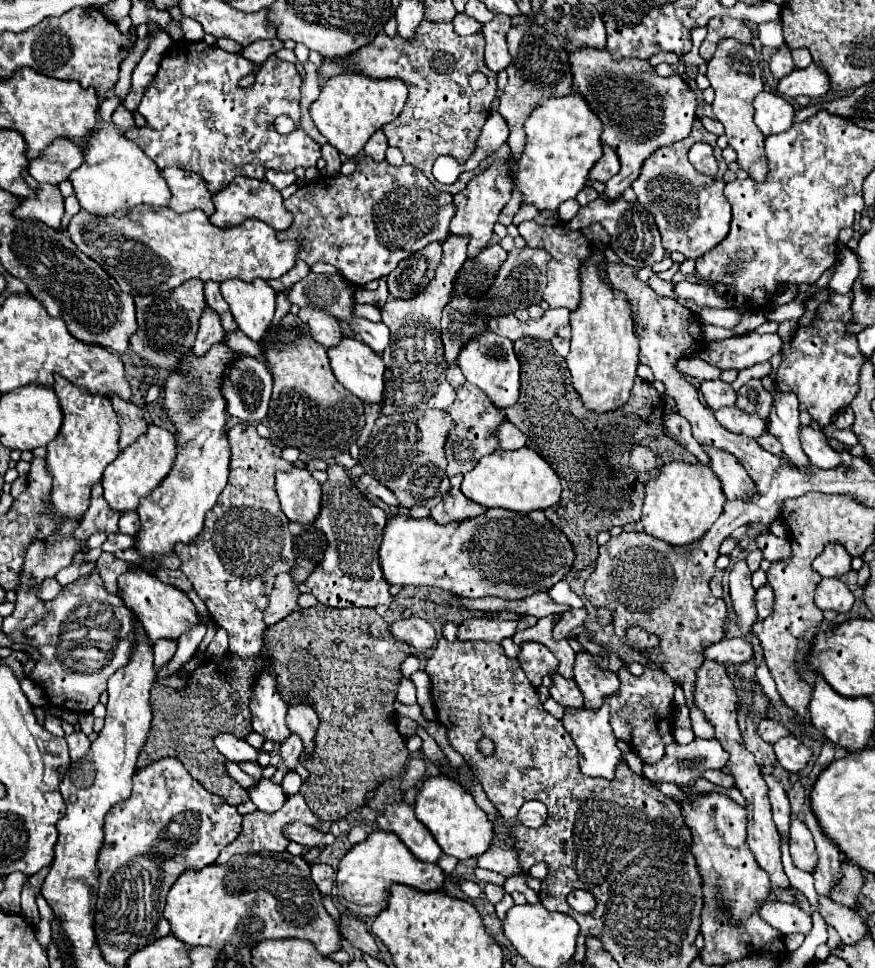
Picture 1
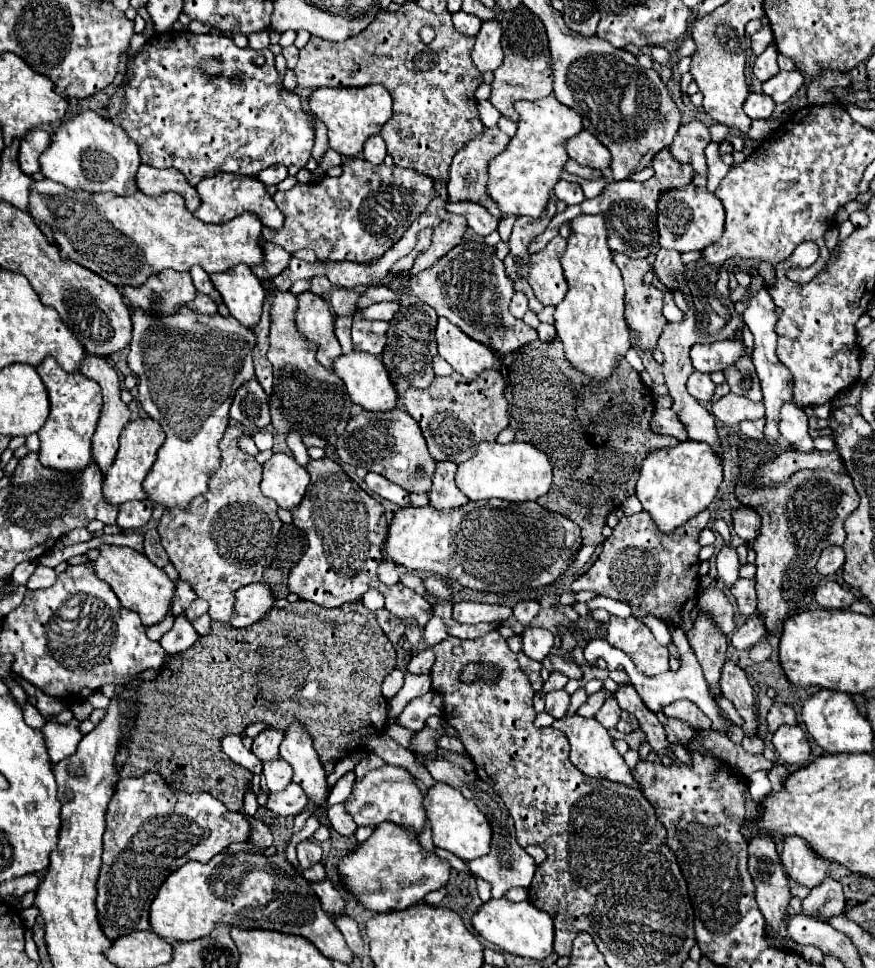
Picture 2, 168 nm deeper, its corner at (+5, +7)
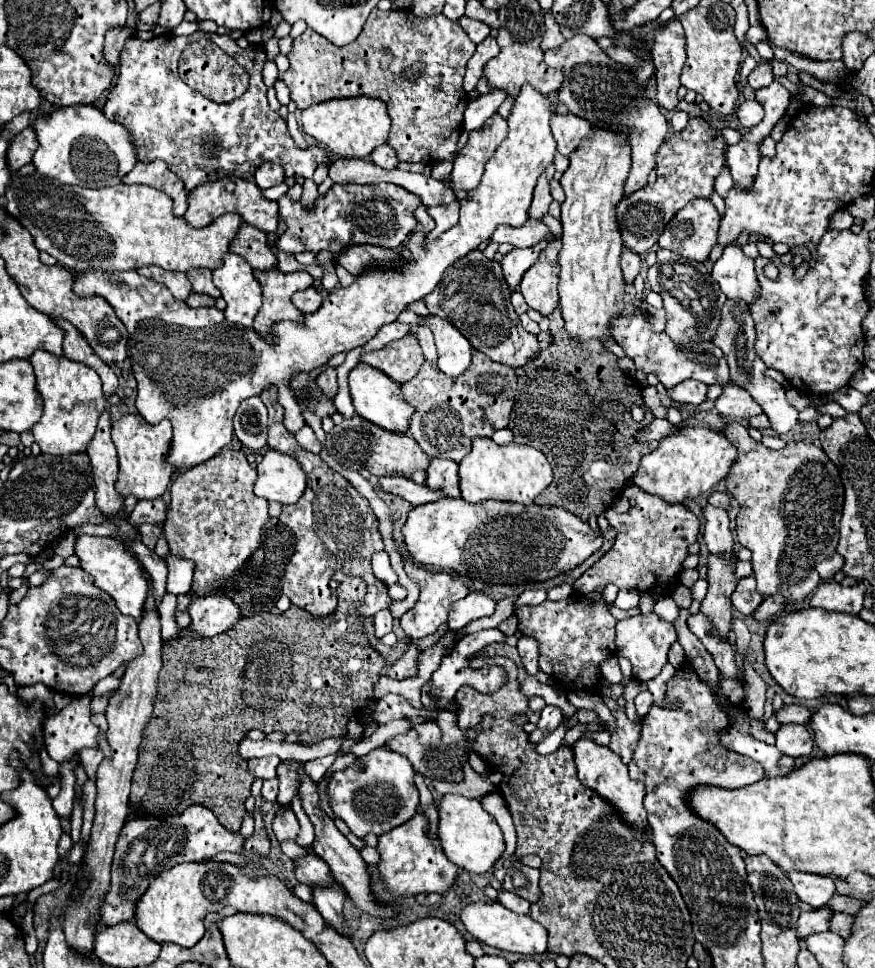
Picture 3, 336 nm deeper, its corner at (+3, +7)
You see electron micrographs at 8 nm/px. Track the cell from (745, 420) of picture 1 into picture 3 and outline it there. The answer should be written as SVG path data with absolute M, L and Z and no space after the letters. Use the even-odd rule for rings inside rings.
M725 385L723 393L715 401L715 407L723 417L733 419L749 419L763 413L763 409L755 403L755 399L739 385Z

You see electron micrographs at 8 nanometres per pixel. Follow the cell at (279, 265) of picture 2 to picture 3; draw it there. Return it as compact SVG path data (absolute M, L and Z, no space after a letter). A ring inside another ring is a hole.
M243 223L235 235L235 239L229 245L231 253L241 255L253 269L267 271L277 267L277 259L273 251L267 245L267 237L263 231Z

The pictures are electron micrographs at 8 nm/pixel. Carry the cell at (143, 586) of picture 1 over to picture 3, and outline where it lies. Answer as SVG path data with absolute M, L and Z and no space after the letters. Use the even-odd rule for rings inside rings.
M79 535L75 541L75 555L81 561L79 567L93 577L95 587L107 591L115 599L119 611L135 619L143 615L143 601L147 597L147 579L141 573L141 563L135 557L131 557L123 549L123 545L119 545L119 541L115 541L113 537Z

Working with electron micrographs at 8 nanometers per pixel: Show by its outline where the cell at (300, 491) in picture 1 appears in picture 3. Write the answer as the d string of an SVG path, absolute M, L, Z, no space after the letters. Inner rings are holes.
M267 451L263 461L257 465L257 481L253 493L265 497L267 501L277 501L281 505L295 503L305 491L305 473L301 465L285 453Z

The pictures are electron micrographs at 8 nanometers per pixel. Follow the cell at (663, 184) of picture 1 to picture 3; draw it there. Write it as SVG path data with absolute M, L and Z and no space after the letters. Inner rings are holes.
M693 199L685 205L685 209L681 209L669 223L667 229L661 233L659 237L659 247L669 249L681 257L687 257L691 261L707 261L709 253L713 249L713 245L717 243L717 229L719 229L719 213L713 207L713 203L709 199Z

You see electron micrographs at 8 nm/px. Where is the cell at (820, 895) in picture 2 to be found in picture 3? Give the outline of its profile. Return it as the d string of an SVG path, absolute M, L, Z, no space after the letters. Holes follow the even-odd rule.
M827 907L801 913L799 923L797 923L797 937L799 937L799 941L803 943L809 935L827 931L827 919L829 917L831 917L831 911Z

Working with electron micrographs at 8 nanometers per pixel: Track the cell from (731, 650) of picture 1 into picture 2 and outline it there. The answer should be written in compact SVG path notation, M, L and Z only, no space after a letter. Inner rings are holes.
M751 615L743 627L739 627L733 637L731 637L731 645L737 649L737 651L743 651L743 649L749 649L753 647L759 639L765 637L765 627L761 625L761 619L757 615Z

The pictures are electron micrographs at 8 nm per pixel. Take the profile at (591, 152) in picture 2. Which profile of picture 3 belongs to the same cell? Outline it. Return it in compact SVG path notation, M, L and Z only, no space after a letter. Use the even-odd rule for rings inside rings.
M557 111L553 117L551 117L551 133L557 141L557 151L561 155L569 155L577 149L579 141L583 137L587 137L591 133L591 125L589 121L585 121L583 117L577 117L569 111L561 113Z

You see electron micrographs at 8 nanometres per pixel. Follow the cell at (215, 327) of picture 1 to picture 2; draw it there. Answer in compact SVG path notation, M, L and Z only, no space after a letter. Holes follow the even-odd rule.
M197 293L195 301L189 303L189 309L195 311L195 313L201 313L201 315L215 315L215 313L217 313L215 301L211 301L211 297L201 295L201 293Z

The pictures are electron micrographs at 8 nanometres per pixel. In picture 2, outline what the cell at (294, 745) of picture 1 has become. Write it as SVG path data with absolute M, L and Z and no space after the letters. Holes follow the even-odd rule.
M273 759L273 761L265 761L263 763L263 775L265 775L265 783L267 789L271 793L285 789L291 783L293 777L293 767L285 761L285 759Z

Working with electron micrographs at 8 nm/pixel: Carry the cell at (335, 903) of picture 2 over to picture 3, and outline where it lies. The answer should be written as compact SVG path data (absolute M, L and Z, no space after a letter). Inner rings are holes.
M307 853L303 859L293 861L295 877L297 881L307 885L331 885L331 875L327 873L327 865L323 865L323 859L319 859L313 853Z

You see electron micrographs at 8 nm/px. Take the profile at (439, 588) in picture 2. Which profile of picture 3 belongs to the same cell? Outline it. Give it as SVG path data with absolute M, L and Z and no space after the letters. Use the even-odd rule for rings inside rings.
M405 559L405 571L409 575L409 579L419 587L419 599L417 603L413 605L413 609L409 609L399 621L401 621L401 627L403 631L411 637L411 639L421 639L421 637L427 637L427 635L433 635L443 623L447 623L447 613L449 613L449 607L451 603L467 597L469 589L465 587L465 583L461 579L455 579L451 577L449 573L433 573L433 571L427 571L423 567L419 567L415 561L411 559Z

